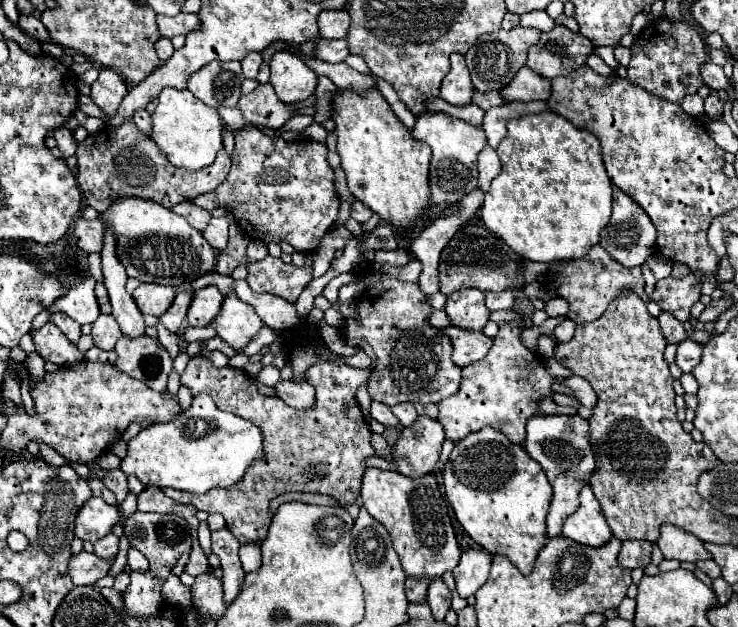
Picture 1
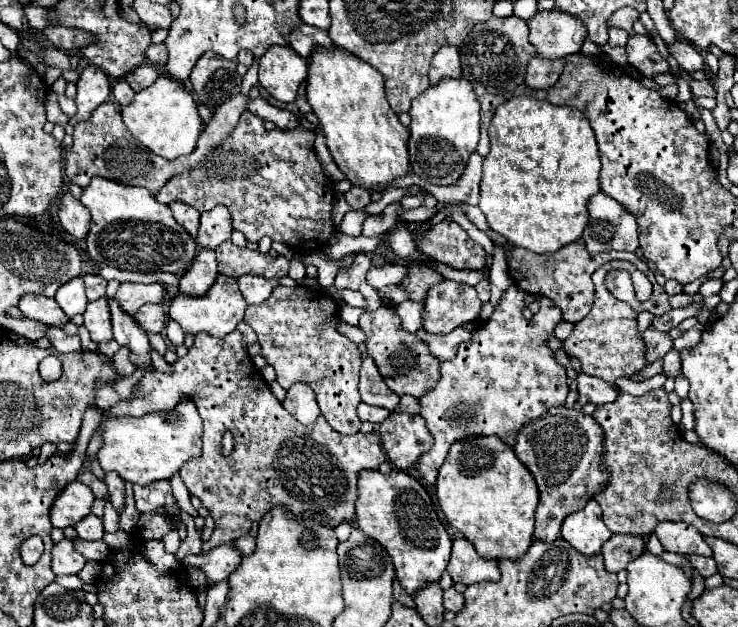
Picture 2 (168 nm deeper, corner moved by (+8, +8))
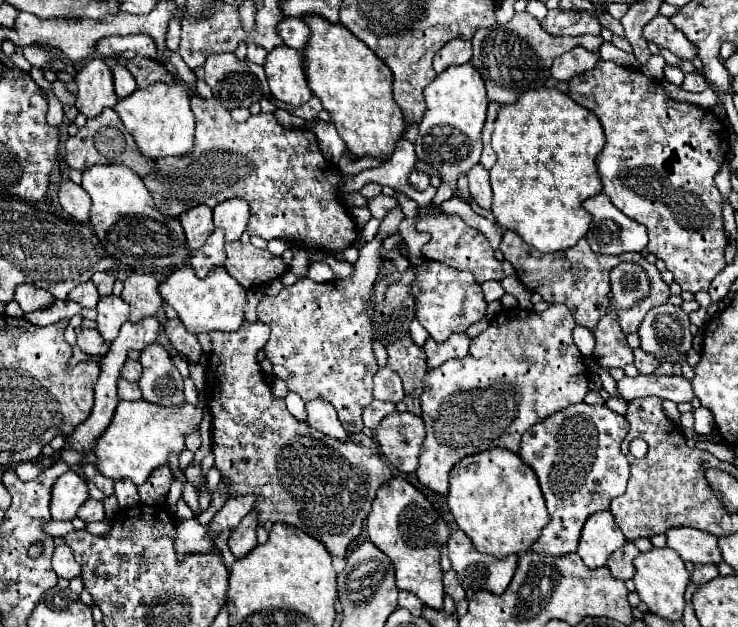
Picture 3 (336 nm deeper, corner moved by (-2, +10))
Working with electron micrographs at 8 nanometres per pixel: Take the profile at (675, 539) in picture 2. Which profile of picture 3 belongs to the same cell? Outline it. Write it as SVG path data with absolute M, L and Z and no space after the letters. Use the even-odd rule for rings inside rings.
M674 527L666 531L668 547L678 551L684 561L718 565L722 553L718 549L718 537L692 527Z

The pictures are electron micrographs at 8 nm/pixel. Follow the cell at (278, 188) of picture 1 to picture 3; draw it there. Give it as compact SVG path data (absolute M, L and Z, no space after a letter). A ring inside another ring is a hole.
M198 95L190 99L190 107L196 117L194 149L186 153L186 157L168 157L156 161L156 173L142 177L160 213L166 213L168 217L180 217L186 209L192 209L198 203L216 207L230 197L240 197L250 203L250 235L258 235L266 241L284 239L304 249L326 249L332 253L342 251L356 241L358 229L354 219L338 199L340 173L334 163L324 159L312 131L284 129L274 115L266 113L252 115L248 121L236 123L216 99L202 99Z

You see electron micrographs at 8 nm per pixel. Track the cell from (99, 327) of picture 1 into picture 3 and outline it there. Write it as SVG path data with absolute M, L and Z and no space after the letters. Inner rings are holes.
M108 295L100 299L96 321L98 321L98 331L104 337L104 341L112 343L114 337L118 337L122 323L128 319L128 311L130 311L130 305L126 305L126 301L122 301L120 297Z

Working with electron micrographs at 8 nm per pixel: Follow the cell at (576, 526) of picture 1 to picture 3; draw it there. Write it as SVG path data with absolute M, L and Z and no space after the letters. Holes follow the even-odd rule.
M598 511L586 521L576 553L580 555L586 567L598 569L598 567L604 567L608 555L620 549L624 543L626 543L626 537L616 527L612 513Z

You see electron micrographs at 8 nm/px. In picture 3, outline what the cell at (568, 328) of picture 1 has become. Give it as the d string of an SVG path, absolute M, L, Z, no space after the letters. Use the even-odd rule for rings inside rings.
M576 325L576 329L574 329L574 343L584 357L590 357L592 351L594 351L594 345L596 345L594 335L588 333L588 329L580 327L580 325Z

